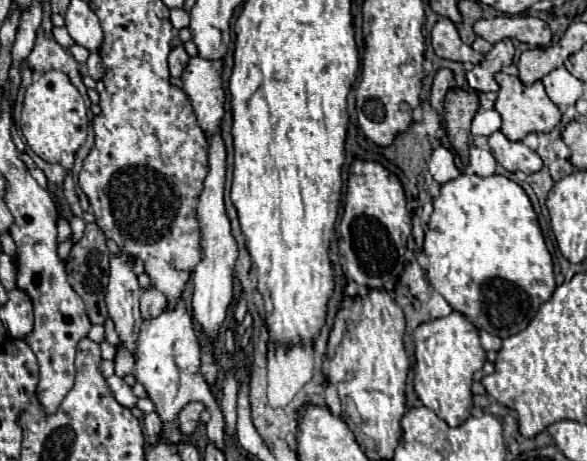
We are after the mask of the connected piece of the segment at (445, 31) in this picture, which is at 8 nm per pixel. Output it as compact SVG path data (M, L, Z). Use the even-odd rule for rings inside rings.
M440 18L432 28L432 46L434 46L434 52L446 60L478 64L484 58L482 54L474 52L468 44L460 40L454 22L450 22L448 18Z

